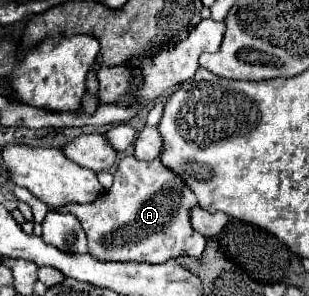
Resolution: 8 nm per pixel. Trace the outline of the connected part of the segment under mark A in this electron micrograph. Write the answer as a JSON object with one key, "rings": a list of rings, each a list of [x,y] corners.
{"rings":[[[125,156],[117,166],[113,186],[103,192],[95,204],[67,204],[54,210],[79,218],[87,241],[93,242],[91,252],[95,252],[95,258],[161,264],[177,256],[199,258],[203,254],[205,236],[191,226],[191,210],[195,204],[197,198],[193,190],[189,190],[185,182],[159,160],[141,162],[135,156]]]}

